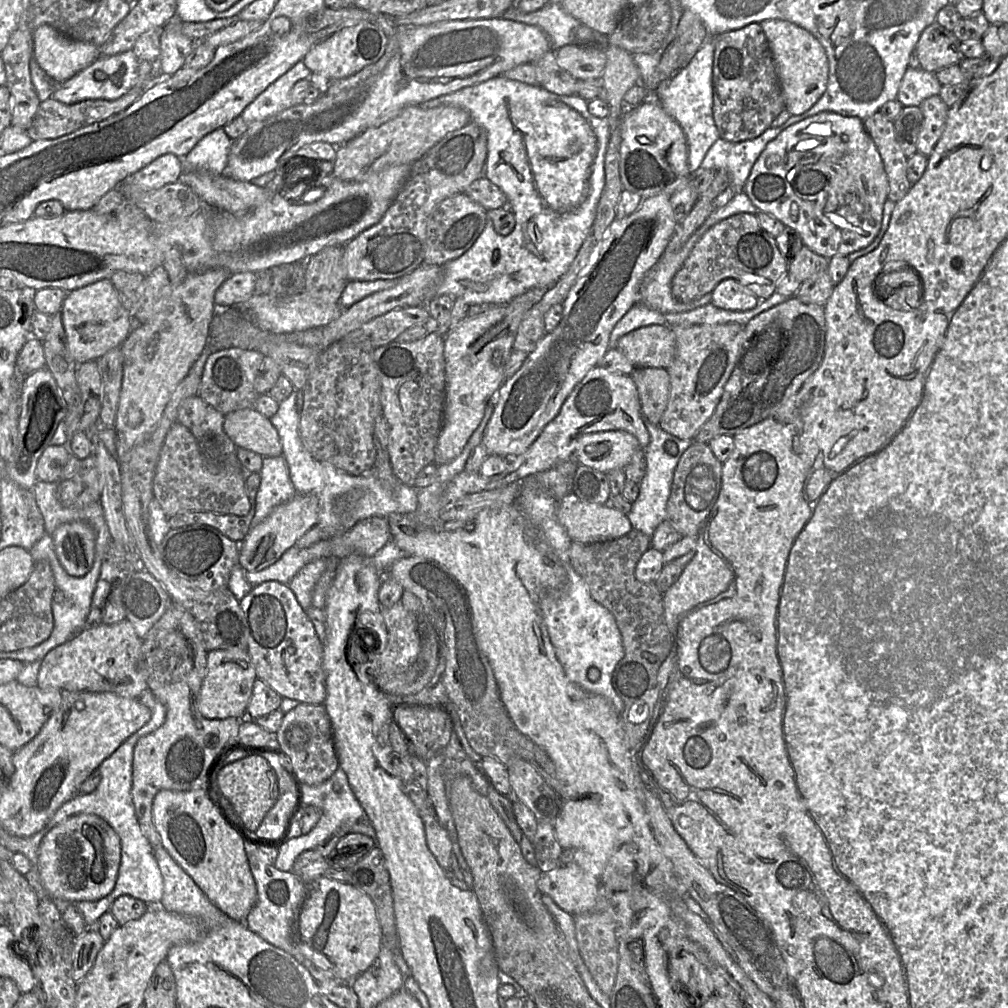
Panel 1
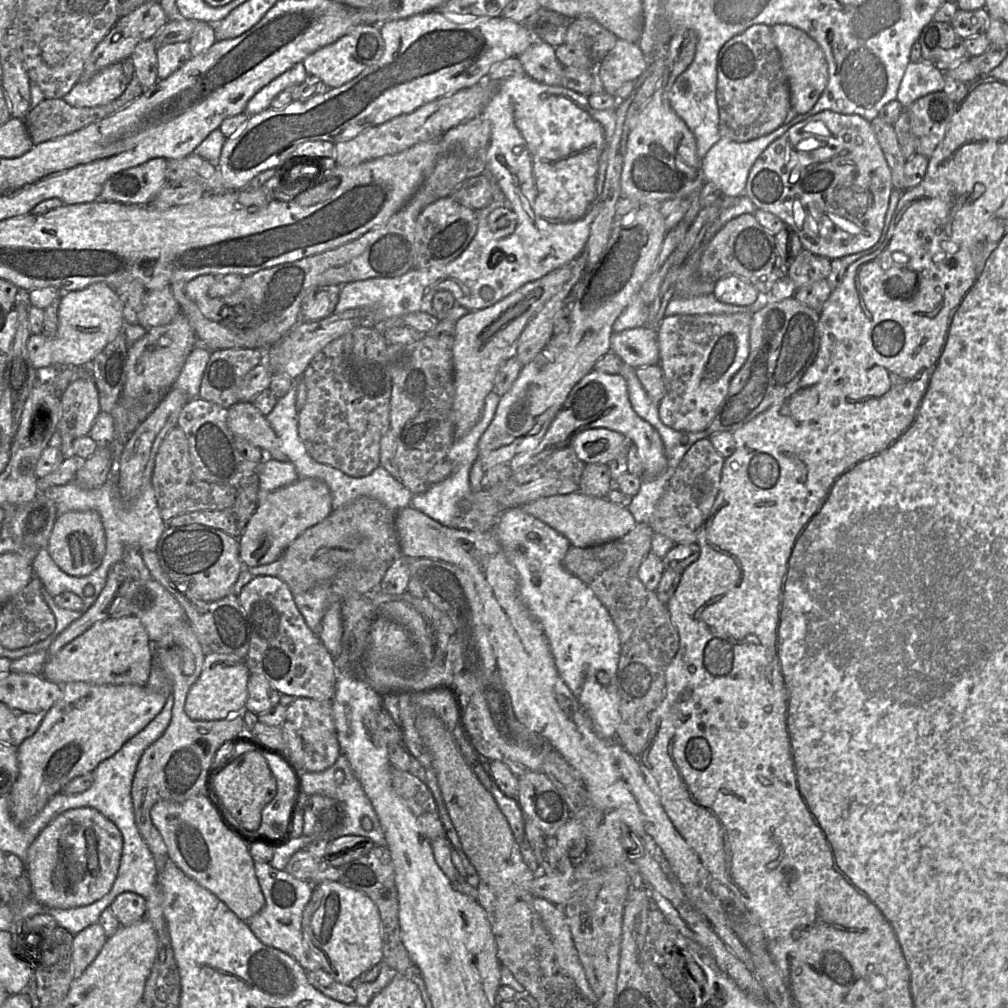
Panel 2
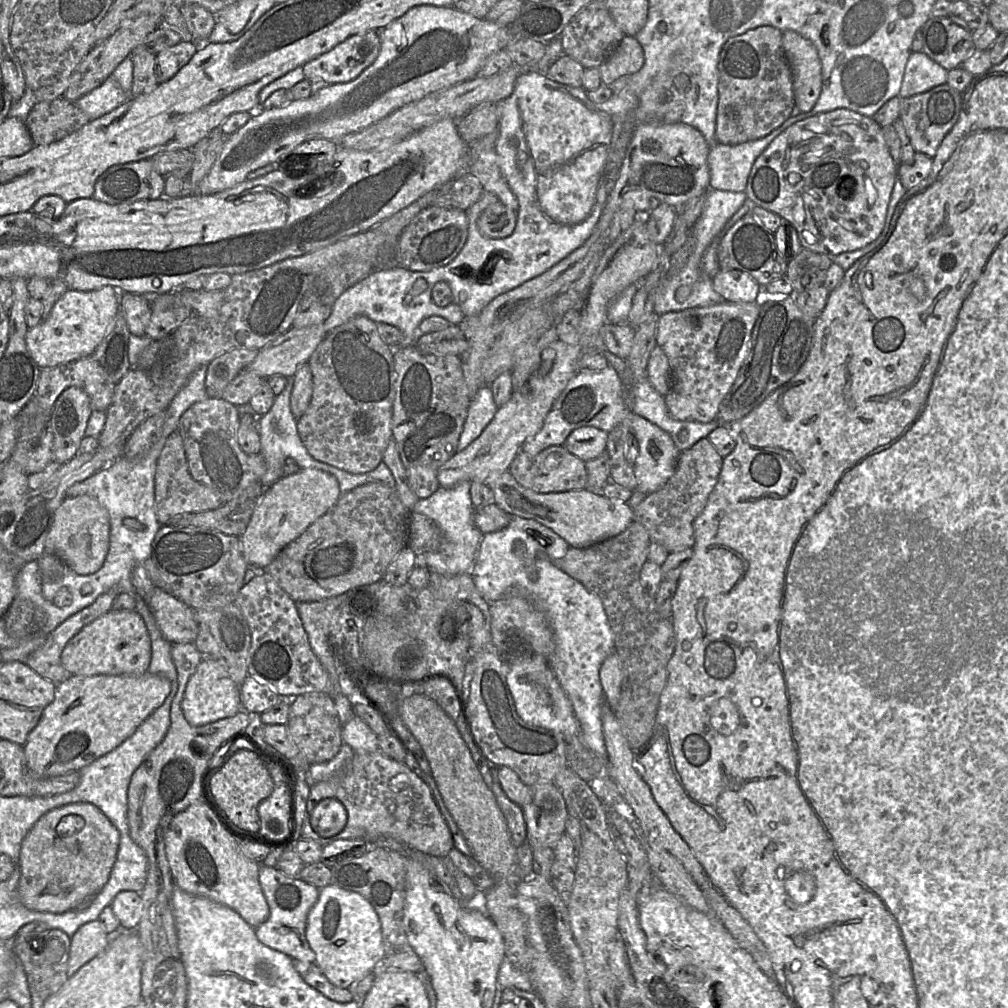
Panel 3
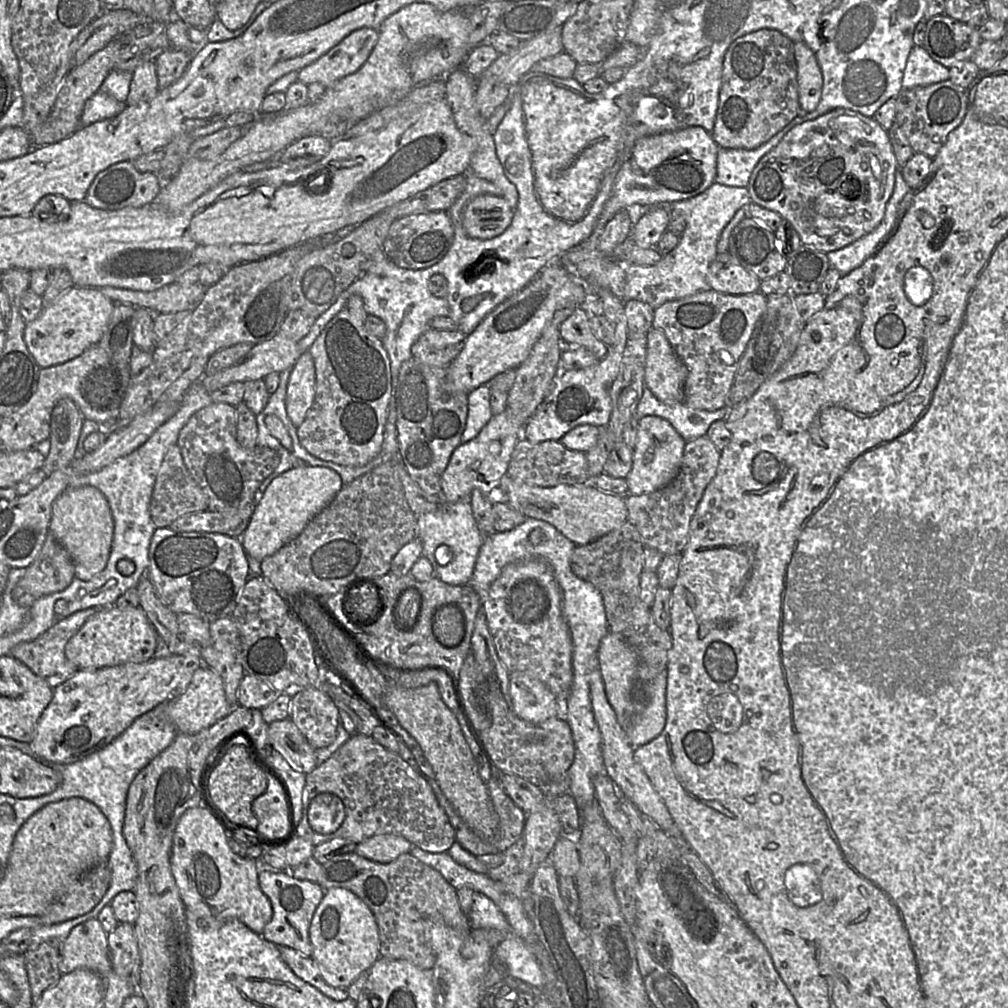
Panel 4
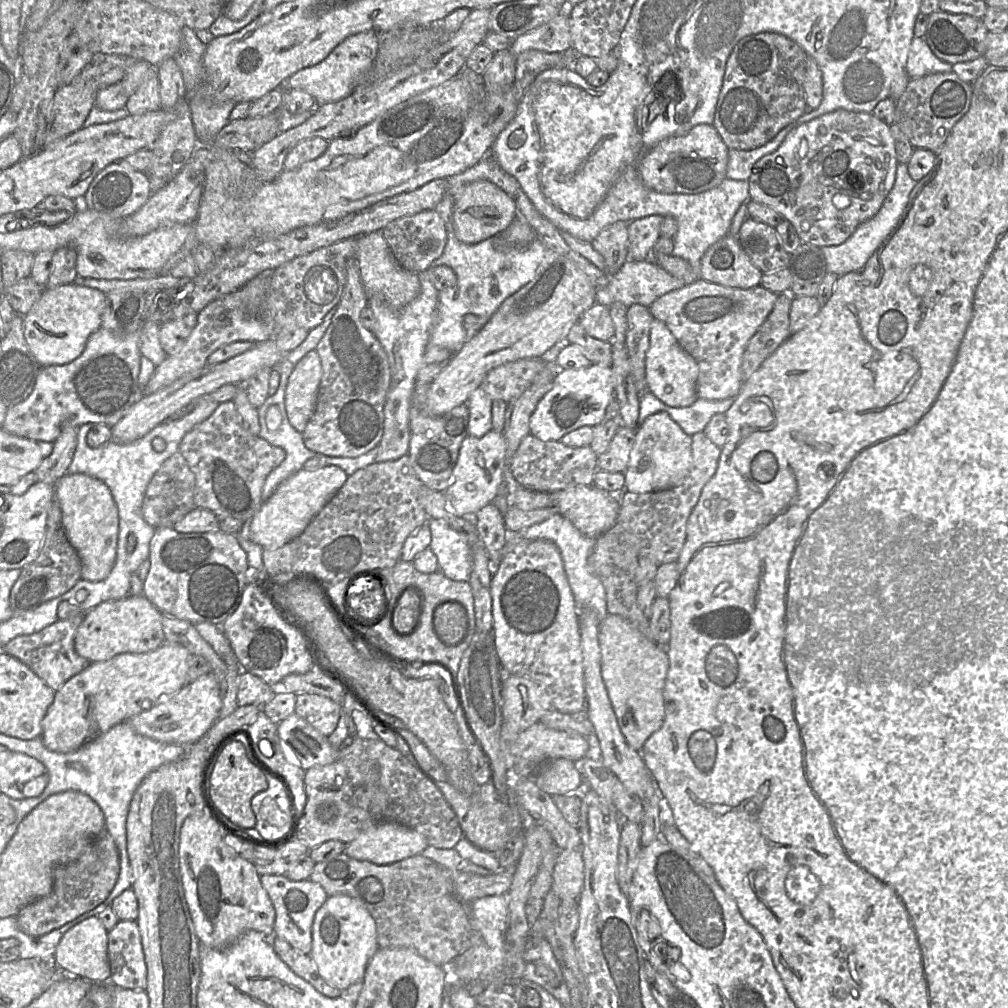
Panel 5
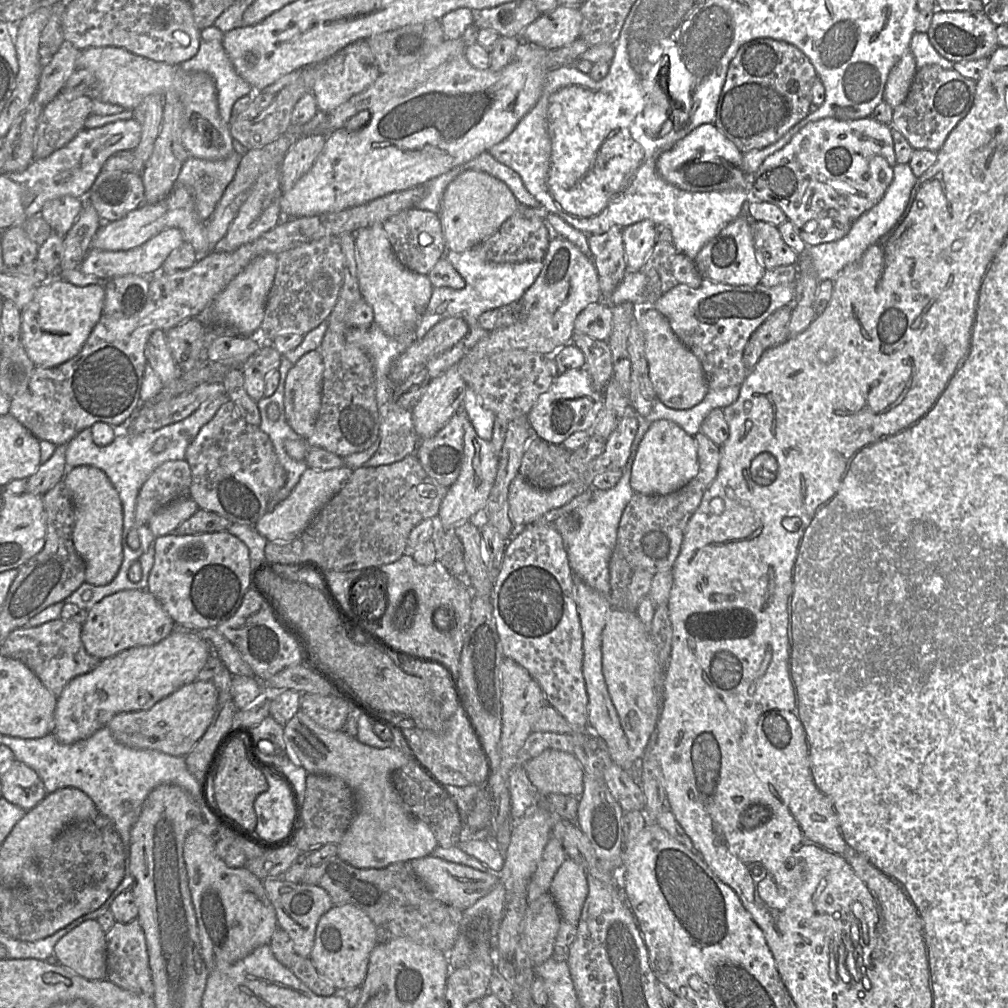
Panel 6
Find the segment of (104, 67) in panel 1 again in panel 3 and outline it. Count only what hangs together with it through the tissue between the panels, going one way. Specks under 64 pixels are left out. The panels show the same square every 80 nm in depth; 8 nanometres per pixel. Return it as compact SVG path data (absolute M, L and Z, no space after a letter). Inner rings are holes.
M109 76L100 86L79 98L74 104L93 121L126 103L128 98L129 94Z

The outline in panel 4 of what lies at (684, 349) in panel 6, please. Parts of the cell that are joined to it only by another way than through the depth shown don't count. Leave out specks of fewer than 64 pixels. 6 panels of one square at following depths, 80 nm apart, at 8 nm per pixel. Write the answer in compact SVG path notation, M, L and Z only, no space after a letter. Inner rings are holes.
M651 328L647 335L644 384L664 403L681 403L688 368L677 356L663 330Z

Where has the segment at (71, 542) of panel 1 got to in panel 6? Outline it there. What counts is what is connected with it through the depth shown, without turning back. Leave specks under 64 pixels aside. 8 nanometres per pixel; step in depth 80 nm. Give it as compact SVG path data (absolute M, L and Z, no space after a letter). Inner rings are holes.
M94 466L68 469L63 481L74 507L72 538L76 551L85 561L85 581L106 585L115 578L123 560L123 508L119 494L105 472Z

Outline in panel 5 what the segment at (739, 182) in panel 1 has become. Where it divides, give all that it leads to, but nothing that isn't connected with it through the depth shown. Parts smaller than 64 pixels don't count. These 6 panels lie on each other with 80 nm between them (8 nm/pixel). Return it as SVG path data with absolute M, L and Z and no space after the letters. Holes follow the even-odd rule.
M784 127L771 141L753 150L729 149L726 178L748 181L755 163L779 148L791 127Z

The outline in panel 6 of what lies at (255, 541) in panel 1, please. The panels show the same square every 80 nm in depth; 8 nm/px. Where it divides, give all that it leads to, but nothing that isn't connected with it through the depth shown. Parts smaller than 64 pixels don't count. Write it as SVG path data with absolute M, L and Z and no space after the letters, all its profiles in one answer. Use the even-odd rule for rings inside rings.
M338 467L330 470L307 468L291 493L272 511L267 511L254 525L255 529L268 541L291 541L298 537L312 522L319 511L349 481L353 470Z

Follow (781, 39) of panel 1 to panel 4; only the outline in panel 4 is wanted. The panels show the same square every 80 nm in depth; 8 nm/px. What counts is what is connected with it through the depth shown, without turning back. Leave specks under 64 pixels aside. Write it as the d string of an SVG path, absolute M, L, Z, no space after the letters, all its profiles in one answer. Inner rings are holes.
M803 42L794 43L797 65L798 99L800 109L811 112L817 107L823 86L823 77L814 52Z

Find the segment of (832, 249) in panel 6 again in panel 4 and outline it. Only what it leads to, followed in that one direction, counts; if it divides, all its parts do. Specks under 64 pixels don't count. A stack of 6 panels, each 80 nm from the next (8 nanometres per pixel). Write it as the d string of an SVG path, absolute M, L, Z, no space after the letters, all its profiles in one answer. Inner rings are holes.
M901 170L895 173L895 185L893 193L887 202L885 215L880 224L870 233L852 242L851 244L827 253L832 268L837 269L842 275L847 274L859 267L877 249L881 241L891 231L900 202L909 192L910 187L906 184Z

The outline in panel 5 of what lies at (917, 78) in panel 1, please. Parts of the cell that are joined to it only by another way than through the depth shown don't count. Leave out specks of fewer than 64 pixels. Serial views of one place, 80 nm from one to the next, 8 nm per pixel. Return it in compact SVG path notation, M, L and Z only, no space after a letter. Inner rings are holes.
M914 37L908 52L905 71L910 79L916 79L935 73L951 72L952 65L938 59L924 37Z

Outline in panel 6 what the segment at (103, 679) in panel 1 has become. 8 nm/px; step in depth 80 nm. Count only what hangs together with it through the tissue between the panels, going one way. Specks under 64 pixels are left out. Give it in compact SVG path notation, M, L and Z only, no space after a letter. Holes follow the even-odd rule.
M126 589L104 597L88 610L81 640L90 655L103 660L129 648L157 644L168 637L175 626L172 617L147 589Z

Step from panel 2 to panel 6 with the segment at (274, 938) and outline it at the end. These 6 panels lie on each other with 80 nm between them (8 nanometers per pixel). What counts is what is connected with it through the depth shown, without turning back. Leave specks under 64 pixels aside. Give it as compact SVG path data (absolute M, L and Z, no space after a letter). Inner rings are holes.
M281 877L265 879L263 886L276 910L278 927L287 932L299 956L309 957L314 947L317 924L320 918L334 906L330 895L319 886L301 882L292 883Z

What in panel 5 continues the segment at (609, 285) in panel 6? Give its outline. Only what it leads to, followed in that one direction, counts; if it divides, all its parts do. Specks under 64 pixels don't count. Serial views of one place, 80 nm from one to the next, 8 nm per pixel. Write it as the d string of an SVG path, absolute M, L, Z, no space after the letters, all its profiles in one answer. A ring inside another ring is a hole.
M618 221L607 226L591 242L593 248L603 256L609 275L617 273L629 259L628 223Z

